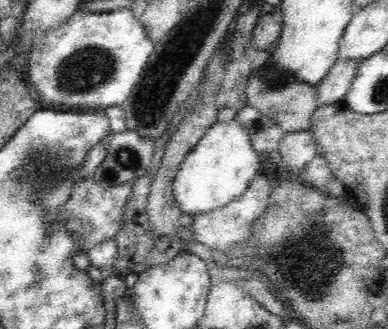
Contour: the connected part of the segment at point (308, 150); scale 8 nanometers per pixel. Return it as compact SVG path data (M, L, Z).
M309 130L288 132L279 142L278 152L281 155L281 165L285 166L288 172L299 174L307 162L318 153L317 141Z

